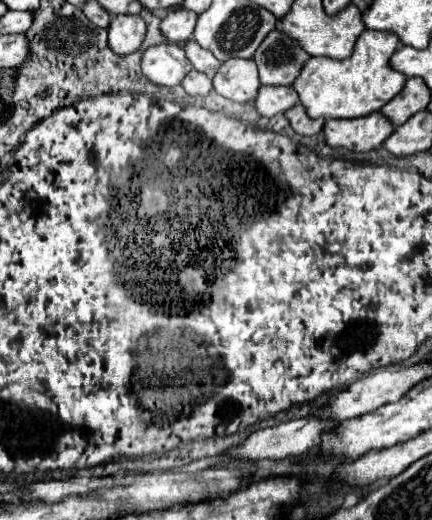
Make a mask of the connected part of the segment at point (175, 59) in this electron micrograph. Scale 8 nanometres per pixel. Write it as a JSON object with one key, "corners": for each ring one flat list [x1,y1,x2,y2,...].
{"corners":[[178,44,152,46,142,56,144,78,158,86,178,86,184,76,192,70,188,56]]}

